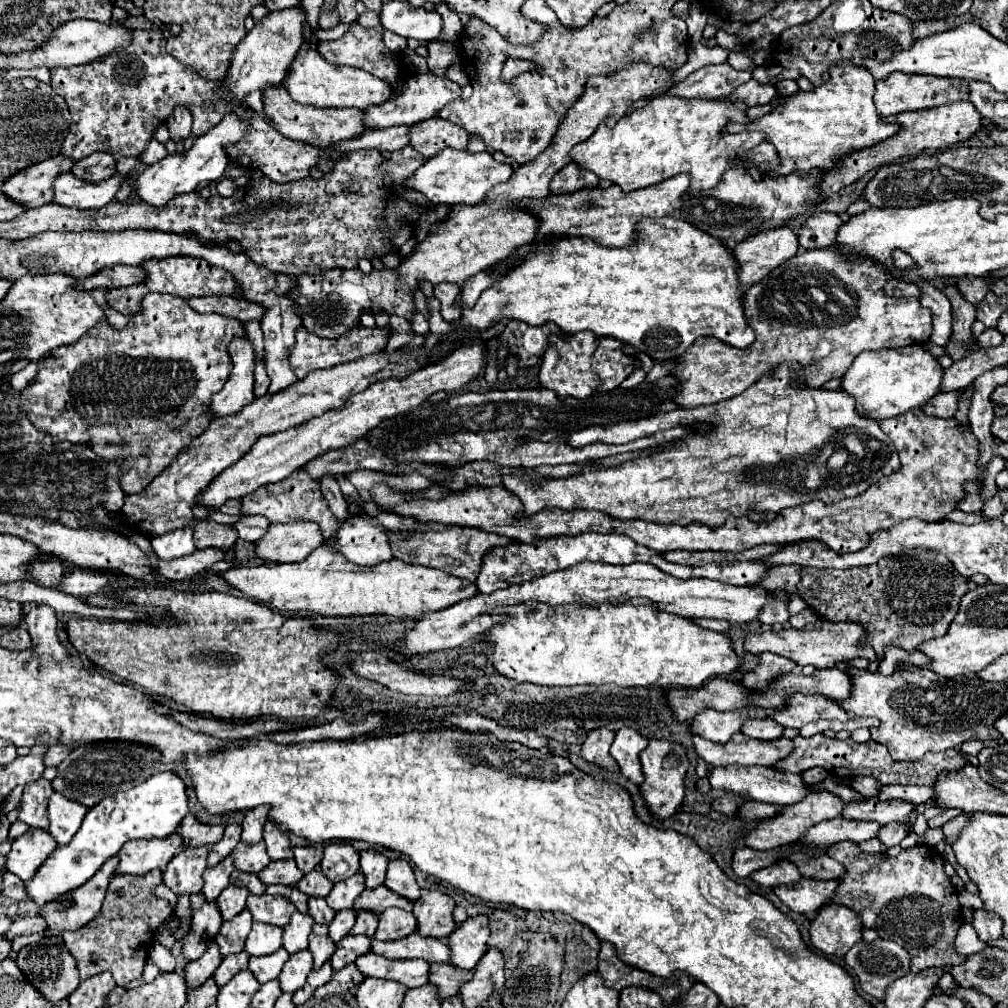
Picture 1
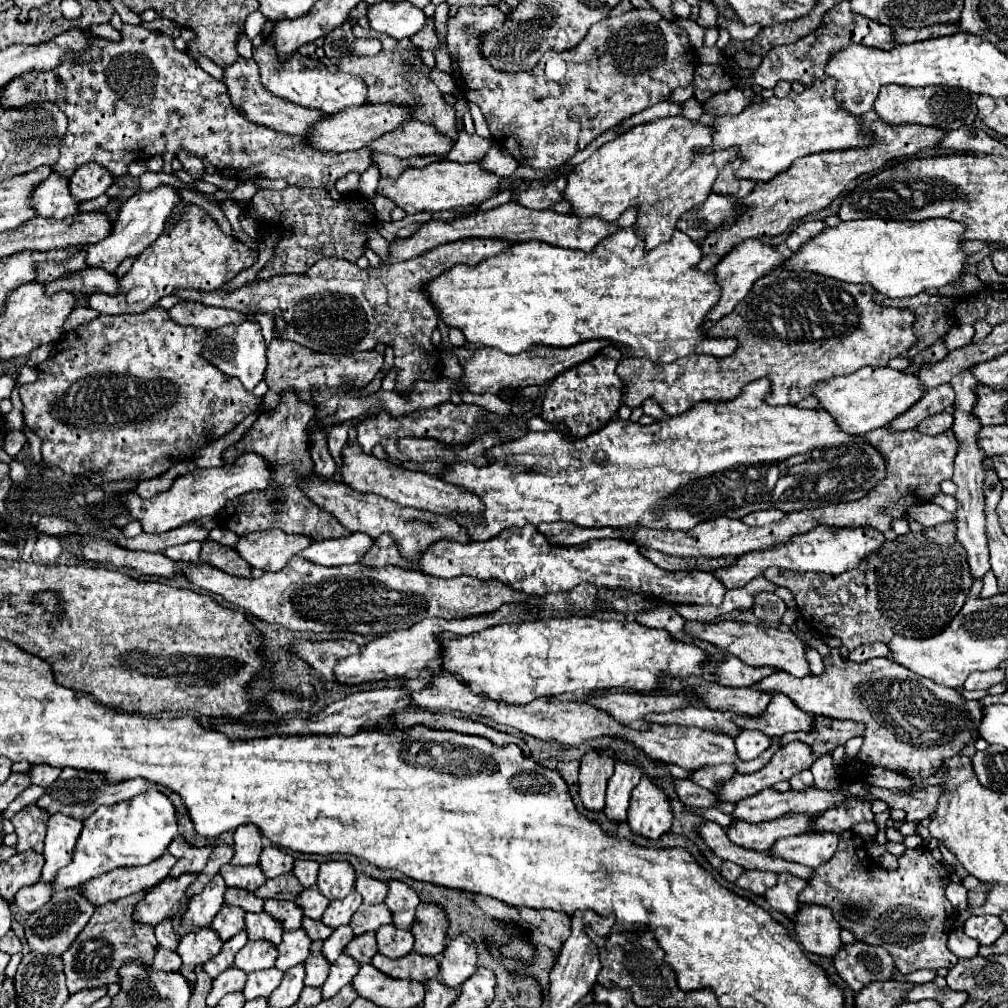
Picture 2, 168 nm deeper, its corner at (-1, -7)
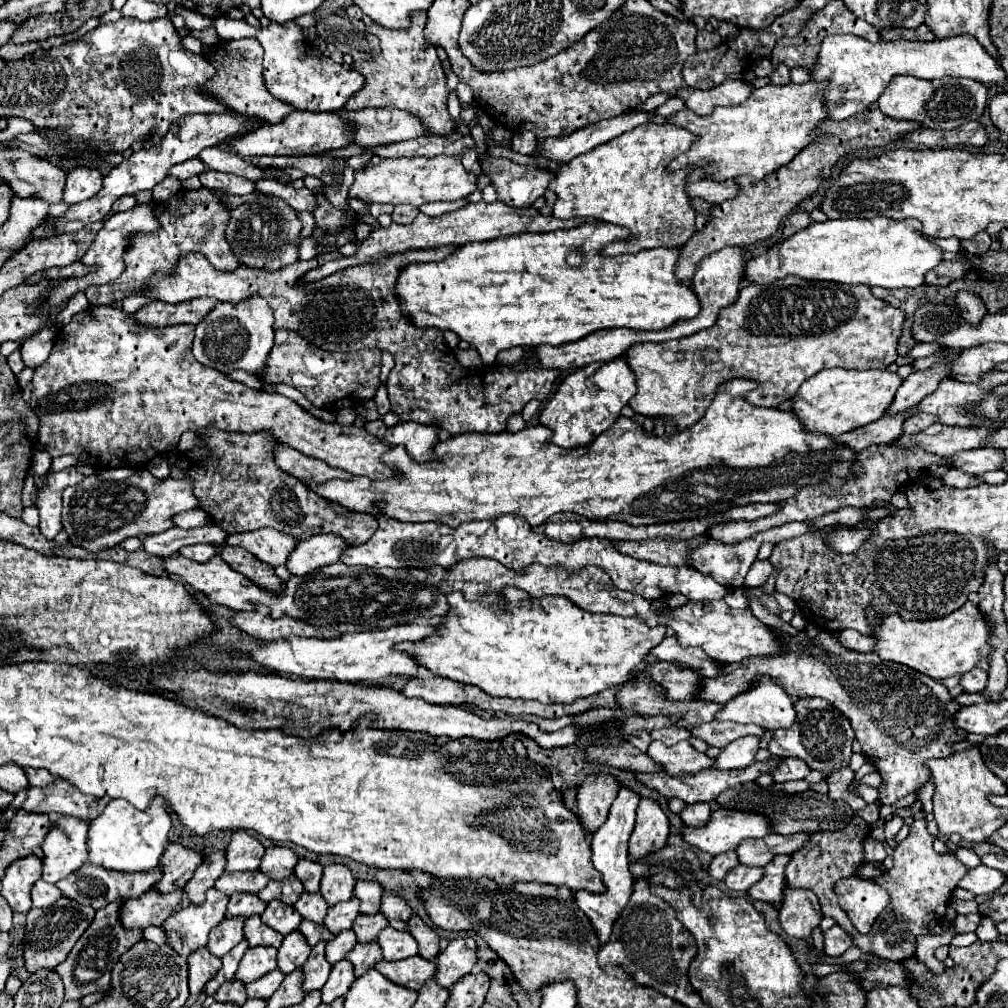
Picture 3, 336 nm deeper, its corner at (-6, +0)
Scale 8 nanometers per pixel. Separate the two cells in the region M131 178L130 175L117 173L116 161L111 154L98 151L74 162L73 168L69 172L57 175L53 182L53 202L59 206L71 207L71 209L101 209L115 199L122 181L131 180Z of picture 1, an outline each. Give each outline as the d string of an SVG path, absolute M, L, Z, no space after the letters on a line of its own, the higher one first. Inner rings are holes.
M98 151L74 162L70 171L75 178L84 180L84 182L103 182L117 173L116 161L111 154Z
M71 171L57 175L53 182L53 202L71 209L101 209L115 199L122 181L131 180L130 175L115 173L103 182L84 182L73 176Z

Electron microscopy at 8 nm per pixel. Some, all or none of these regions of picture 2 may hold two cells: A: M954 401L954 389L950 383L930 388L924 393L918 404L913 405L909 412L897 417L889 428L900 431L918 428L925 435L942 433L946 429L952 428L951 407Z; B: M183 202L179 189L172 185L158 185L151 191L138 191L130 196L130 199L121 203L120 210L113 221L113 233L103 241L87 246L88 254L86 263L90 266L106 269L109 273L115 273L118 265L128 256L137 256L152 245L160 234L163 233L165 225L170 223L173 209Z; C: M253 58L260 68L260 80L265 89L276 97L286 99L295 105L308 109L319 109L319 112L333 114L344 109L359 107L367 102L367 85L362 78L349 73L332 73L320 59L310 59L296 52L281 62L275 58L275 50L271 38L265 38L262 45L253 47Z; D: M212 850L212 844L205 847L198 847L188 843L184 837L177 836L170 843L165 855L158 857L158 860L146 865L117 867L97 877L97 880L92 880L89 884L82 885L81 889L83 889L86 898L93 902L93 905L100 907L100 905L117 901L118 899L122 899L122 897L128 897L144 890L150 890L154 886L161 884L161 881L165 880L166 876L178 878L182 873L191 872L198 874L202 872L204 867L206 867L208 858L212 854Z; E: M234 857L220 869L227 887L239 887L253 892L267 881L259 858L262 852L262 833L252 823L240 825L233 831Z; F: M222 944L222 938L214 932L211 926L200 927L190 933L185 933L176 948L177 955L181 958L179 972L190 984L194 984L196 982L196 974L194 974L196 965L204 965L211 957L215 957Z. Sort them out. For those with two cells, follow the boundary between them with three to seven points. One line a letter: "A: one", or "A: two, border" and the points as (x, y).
A: two, border (950, 412), (942, 410), (935, 414), (930, 414), (917, 427)
B: one
C: one
D: two, border (167, 852), (176, 859), (169, 871), (169, 875)
E: two, border (230, 863), (239, 865), (258, 864)
F: one

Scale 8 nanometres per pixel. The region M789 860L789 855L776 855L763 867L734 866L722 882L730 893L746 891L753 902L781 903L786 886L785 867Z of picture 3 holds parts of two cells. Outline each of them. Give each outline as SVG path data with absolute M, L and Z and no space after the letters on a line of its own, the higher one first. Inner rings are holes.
M776 855L763 866L762 877L746 890L748 899L769 904L781 903L783 888L786 886L785 867L789 860L789 855Z
M734 866L726 878L723 878L724 882L729 889L729 892L733 891L746 891L750 886L753 886L754 882L762 877L762 867L749 867L749 866Z

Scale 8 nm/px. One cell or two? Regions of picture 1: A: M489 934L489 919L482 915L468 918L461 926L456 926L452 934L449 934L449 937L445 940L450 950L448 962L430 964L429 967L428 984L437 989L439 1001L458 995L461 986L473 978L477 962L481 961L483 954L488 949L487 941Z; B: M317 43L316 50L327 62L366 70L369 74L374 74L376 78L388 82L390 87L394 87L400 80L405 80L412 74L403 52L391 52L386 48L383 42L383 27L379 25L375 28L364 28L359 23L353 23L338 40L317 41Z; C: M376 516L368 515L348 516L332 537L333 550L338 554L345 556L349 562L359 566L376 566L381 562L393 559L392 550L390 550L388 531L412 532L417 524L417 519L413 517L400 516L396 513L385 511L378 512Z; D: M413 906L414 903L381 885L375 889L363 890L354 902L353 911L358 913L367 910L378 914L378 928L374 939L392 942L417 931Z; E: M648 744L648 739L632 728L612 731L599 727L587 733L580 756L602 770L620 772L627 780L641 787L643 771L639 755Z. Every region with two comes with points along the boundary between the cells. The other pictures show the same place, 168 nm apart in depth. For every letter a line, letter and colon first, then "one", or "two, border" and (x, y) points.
A: two, border (447, 962), (463, 969), (473, 970)
B: one
C: one
D: two, border (411, 911), (391, 906), (378, 914)
E: two, border (616, 731), (609, 746), (609, 754), (620, 771)

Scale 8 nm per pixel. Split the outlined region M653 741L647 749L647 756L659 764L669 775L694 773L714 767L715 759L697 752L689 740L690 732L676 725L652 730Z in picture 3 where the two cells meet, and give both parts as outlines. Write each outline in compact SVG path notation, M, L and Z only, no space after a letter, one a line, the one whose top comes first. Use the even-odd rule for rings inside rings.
M676 725L652 730L650 735L653 741L662 742L664 746L673 746L690 738L690 732L687 729Z
M652 741L646 754L669 775L694 773L714 767L715 759L697 752L689 743L681 741L673 746L664 746L662 742Z

